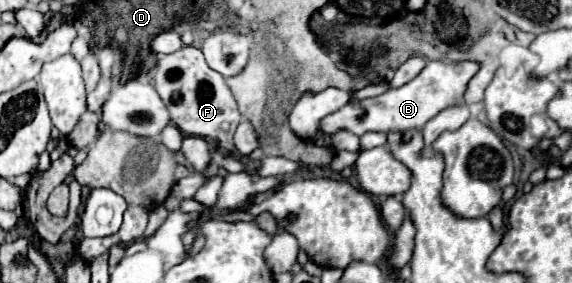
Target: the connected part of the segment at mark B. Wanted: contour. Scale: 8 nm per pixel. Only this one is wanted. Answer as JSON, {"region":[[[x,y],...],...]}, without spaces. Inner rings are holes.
{"region":[[[430,60],[414,80],[404,84],[404,88],[388,90],[386,94],[376,96],[376,98],[348,102],[340,110],[336,110],[336,114],[328,114],[328,118],[322,118],[320,130],[330,136],[340,130],[348,130],[356,136],[364,136],[366,132],[420,130],[432,116],[436,116],[444,108],[450,108],[464,100],[468,82],[476,76],[478,70],[480,70],[480,62],[476,62],[476,60],[460,60],[460,62]],[[446,86],[450,86],[450,88],[446,88]],[[446,90],[450,90],[448,100],[446,100]]]}

